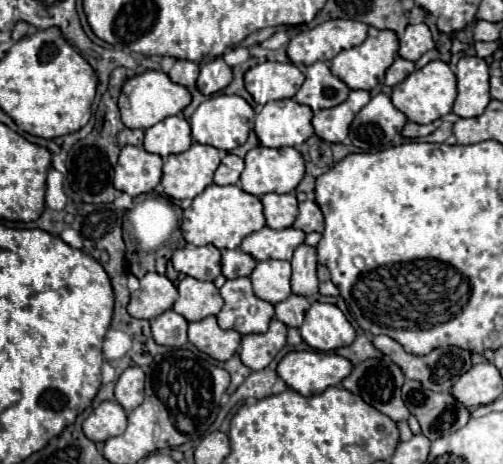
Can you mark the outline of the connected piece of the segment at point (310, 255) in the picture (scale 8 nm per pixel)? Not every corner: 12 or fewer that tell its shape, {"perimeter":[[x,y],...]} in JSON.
{"perimeter":[[301,243],[291,259],[291,289],[317,293],[317,249]]}

